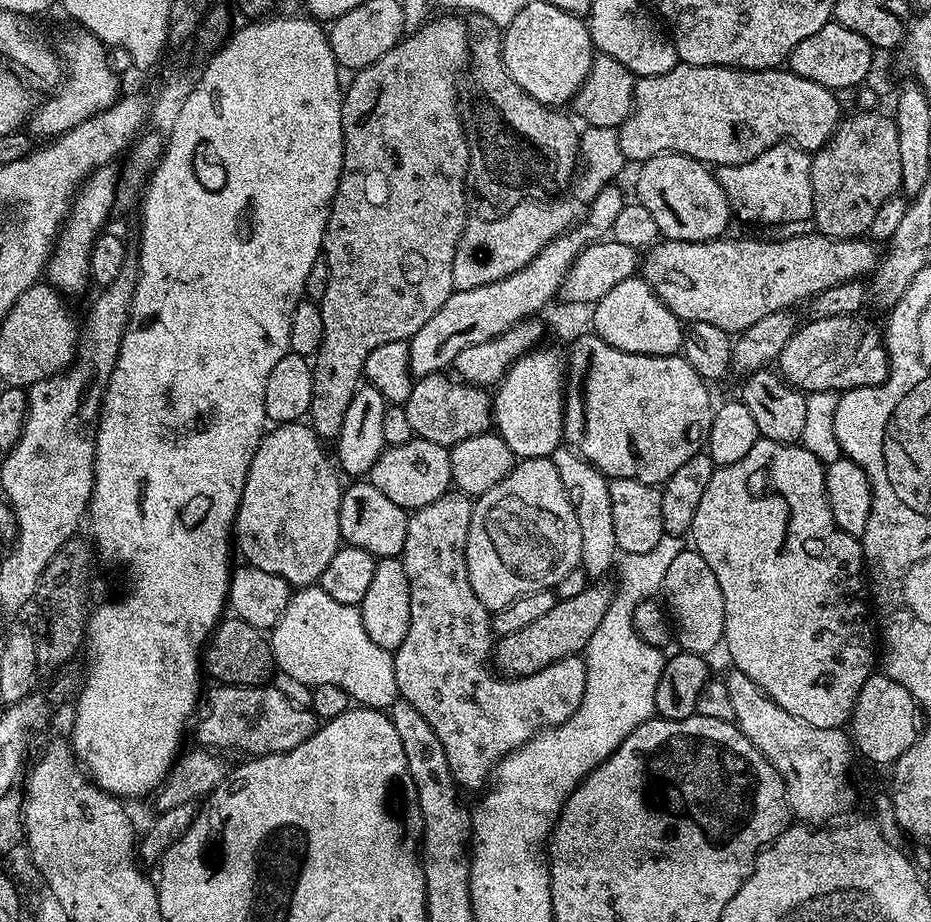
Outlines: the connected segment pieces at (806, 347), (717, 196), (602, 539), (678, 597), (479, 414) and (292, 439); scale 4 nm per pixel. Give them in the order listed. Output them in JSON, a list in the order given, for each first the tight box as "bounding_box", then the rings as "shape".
[{"bounding_box":[778,315,888,394],"shape":[[[859,315],[855,316],[835,316],[834,318],[818,318],[817,320],[809,319],[808,324],[801,323],[797,327],[796,332],[786,342],[786,346],[782,346],[778,357],[778,371],[793,388],[799,388],[801,392],[807,394],[810,392],[833,392],[843,394],[850,388],[872,388],[876,384],[882,384],[888,376],[888,351],[884,348],[884,338],[881,329],[875,328],[872,324],[860,320]]]},{"bounding_box":[635,152,734,242],"shape":[[[663,152],[639,165],[635,199],[654,217],[664,240],[702,242],[719,240],[734,213],[727,195],[718,184],[713,169],[707,164],[677,152]]]},{"bounding_box":[550,446,618,581],"shape":[[[571,446],[555,448],[550,459],[558,469],[562,478],[562,486],[566,486],[566,494],[574,506],[574,514],[578,518],[578,531],[582,533],[582,554],[580,567],[593,581],[605,579],[608,571],[618,564],[618,549],[614,538],[614,514],[610,511],[609,477],[603,476],[594,465],[586,462]]]},{"bounding_box":[662,550,724,654],"shape":[[[686,550],[682,554],[678,554],[678,558],[674,558],[673,564],[670,565],[670,570],[666,570],[666,578],[662,589],[663,603],[666,605],[667,615],[670,617],[671,627],[674,629],[675,643],[680,643],[679,647],[686,652],[699,652],[708,654],[715,644],[719,645],[724,639],[724,599],[722,598],[722,586],[718,586],[718,578],[714,578],[714,570],[710,570],[710,566],[706,566],[706,558],[702,558],[700,553],[695,550]]]},{"bounding_box":[403,372,494,449],"shape":[[[435,372],[429,376],[421,376],[413,383],[410,398],[403,405],[406,410],[406,419],[410,421],[413,437],[434,442],[438,446],[451,449],[452,445],[462,442],[471,436],[477,436],[489,431],[494,424],[494,400],[488,396],[483,387],[475,384],[466,384],[444,372]]]},{"bounding_box":[234,422,342,586],"shape":[[[308,422],[278,424],[265,431],[250,462],[240,508],[236,511],[234,544],[239,555],[241,552],[247,563],[258,570],[278,574],[278,578],[286,578],[286,582],[293,586],[315,585],[329,565],[330,558],[334,558],[334,554],[342,547],[338,524],[342,476],[320,444],[323,444],[321,437],[317,436]]]}]

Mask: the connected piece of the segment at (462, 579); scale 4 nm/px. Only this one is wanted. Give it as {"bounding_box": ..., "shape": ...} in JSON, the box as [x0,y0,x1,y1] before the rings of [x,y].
{"bounding_box":[392,490,586,789],"shape":[[[452,490],[449,491],[447,496],[438,498],[438,502],[430,502],[430,506],[417,508],[409,515],[406,528],[406,546],[402,553],[402,559],[406,578],[410,582],[410,630],[406,634],[406,638],[402,638],[402,646],[396,648],[392,658],[399,699],[405,700],[410,706],[414,706],[414,710],[418,710],[418,714],[422,714],[422,718],[426,718],[426,722],[430,724],[434,734],[438,734],[438,742],[442,742],[442,746],[446,750],[446,762],[450,762],[452,779],[461,789],[476,788],[480,783],[483,785],[489,779],[490,773],[495,769],[502,756],[522,747],[528,739],[541,732],[542,729],[556,728],[562,722],[566,722],[574,714],[574,710],[578,710],[578,706],[582,702],[582,694],[586,690],[586,666],[579,655],[567,656],[564,660],[554,662],[550,666],[546,666],[541,672],[535,672],[529,676],[505,678],[503,675],[494,674],[493,669],[489,667],[494,656],[492,618],[488,608],[482,606],[482,602],[478,602],[478,594],[474,594],[474,586],[470,586],[470,574],[466,570],[466,538],[470,534],[472,506],[473,501],[469,497],[459,491]]]}

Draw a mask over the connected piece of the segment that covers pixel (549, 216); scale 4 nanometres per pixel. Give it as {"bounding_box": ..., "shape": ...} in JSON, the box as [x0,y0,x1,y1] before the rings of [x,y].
{"bounding_box":[453,198,576,292],"shape":[[[552,198],[547,202],[526,200],[496,220],[473,219],[461,236],[460,245],[456,247],[453,289],[457,292],[474,290],[474,286],[486,286],[490,282],[504,280],[522,270],[550,241],[569,231],[574,224],[572,219],[576,216],[576,208],[568,200],[556,199],[560,198]]]}

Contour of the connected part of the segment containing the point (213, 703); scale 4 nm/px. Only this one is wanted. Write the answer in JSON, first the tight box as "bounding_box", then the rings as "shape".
{"bounding_box":[194,684,318,757],"shape":[[[220,684],[208,696],[208,705],[199,713],[194,724],[196,736],[205,749],[223,750],[233,748],[236,752],[248,752],[249,757],[269,756],[272,752],[289,752],[294,746],[302,746],[306,738],[310,738],[318,727],[318,717],[315,712],[299,708],[286,694],[282,694],[275,686],[237,686],[234,684]]]}

